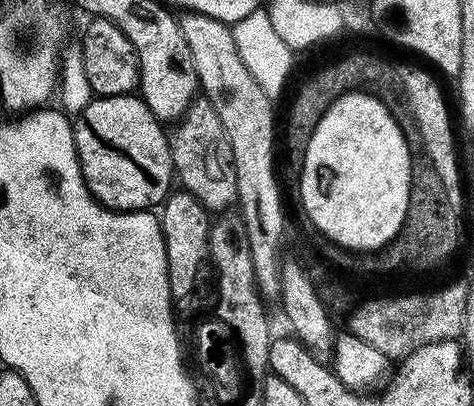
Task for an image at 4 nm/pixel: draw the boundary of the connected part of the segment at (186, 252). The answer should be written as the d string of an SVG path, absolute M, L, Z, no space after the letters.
M184 189L170 192L159 211L162 239L166 249L166 269L172 302L185 304L193 293L202 265L209 257L208 231L211 230L211 217L208 210L196 197Z

